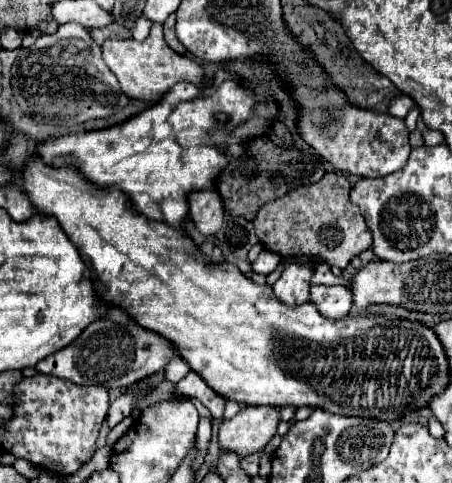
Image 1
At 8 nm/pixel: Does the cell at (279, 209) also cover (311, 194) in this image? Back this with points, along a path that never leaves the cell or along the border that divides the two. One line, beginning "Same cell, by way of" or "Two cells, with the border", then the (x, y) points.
Same cell, by way of (295, 206)

